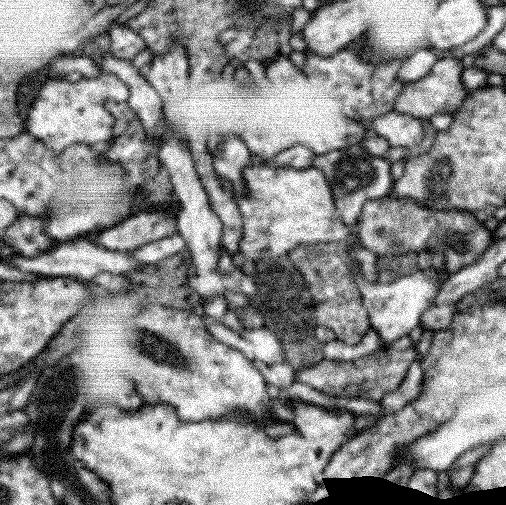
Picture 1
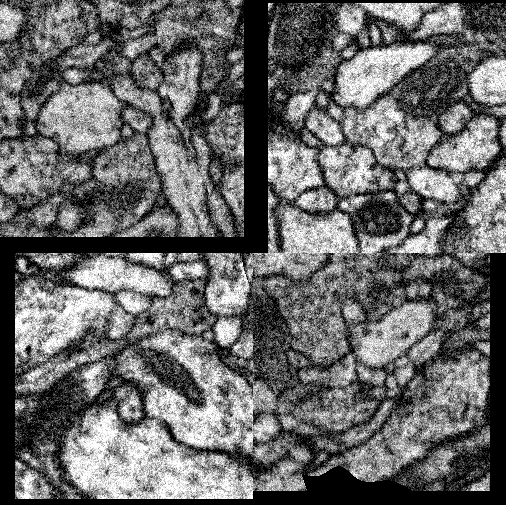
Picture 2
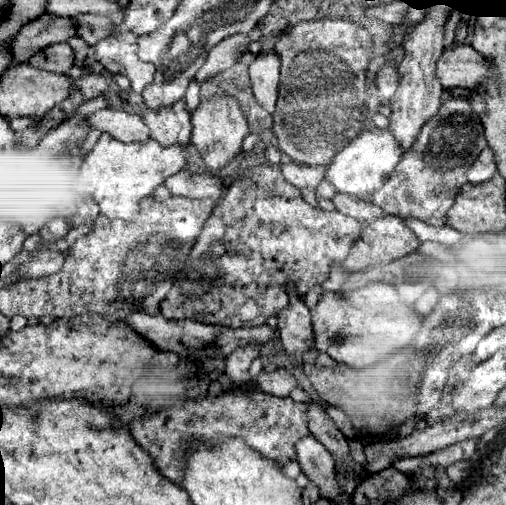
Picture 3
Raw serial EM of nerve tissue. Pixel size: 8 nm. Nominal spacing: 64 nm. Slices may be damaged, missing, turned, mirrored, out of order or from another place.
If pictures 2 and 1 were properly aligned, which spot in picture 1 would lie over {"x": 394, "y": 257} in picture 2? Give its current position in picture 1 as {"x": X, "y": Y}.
{"x": 408, "y": 222}

